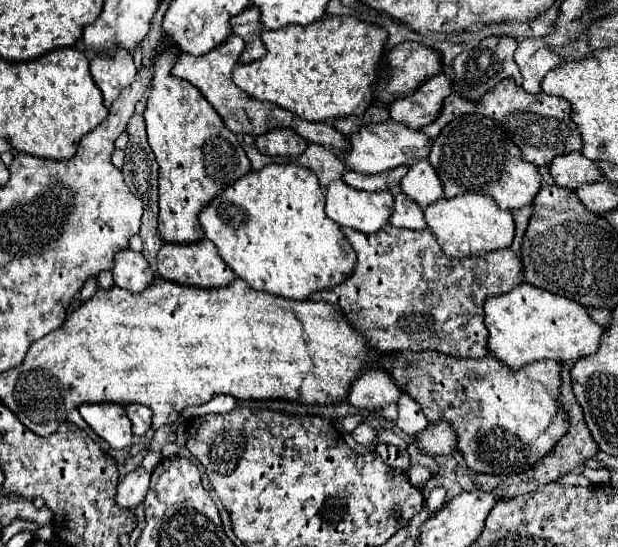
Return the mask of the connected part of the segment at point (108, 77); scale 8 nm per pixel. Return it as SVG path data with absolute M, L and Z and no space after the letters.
M122 48L116 50L112 60L106 56L94 56L90 60L90 72L96 86L102 90L106 108L110 108L120 92L128 88L136 78L136 66L132 62L132 56Z

